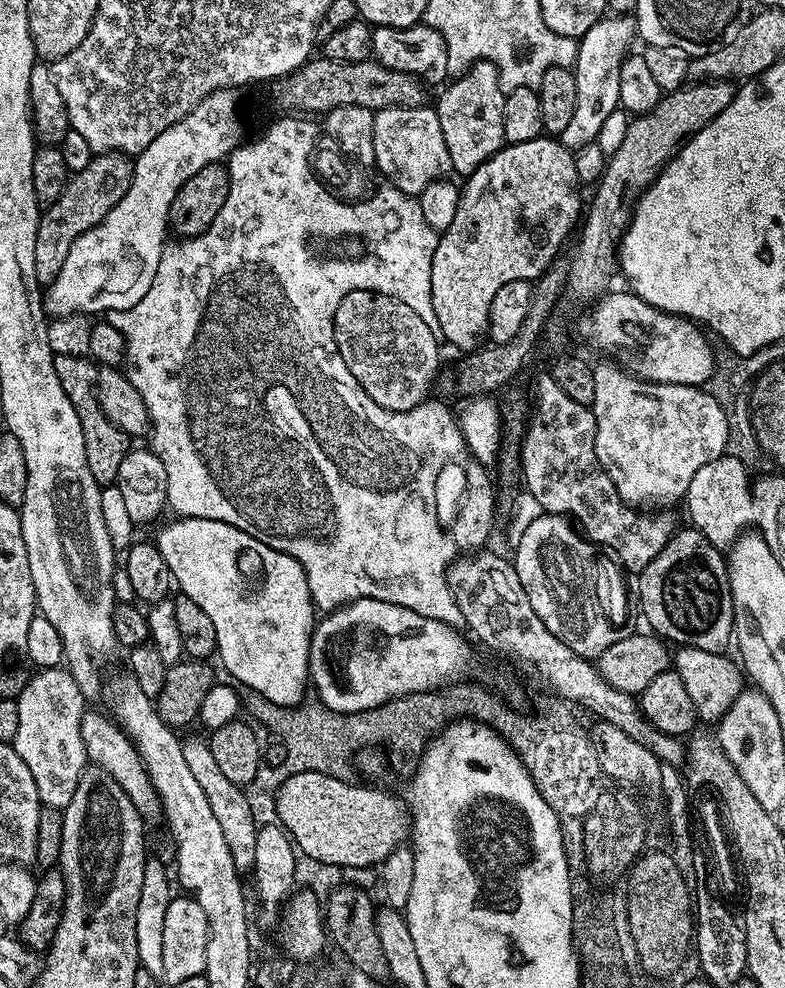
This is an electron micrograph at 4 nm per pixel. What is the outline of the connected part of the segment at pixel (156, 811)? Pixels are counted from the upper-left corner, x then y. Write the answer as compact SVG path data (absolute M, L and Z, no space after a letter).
M92 710L85 711L82 718L82 746L86 746L89 761L95 767L106 770L122 786L122 790L126 790L130 802L134 802L138 814L143 816L145 821L152 822L155 816L161 815L160 799L139 753L127 734L109 715L103 716L102 713Z

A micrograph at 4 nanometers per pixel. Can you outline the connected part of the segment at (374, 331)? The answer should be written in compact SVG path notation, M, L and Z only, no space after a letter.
M351 291L338 304L338 311L334 316L334 336L336 349L350 374L354 375L358 384L378 406L390 411L408 411L429 399L432 380L440 368L440 340L435 329L426 325L422 316L406 303L398 302L392 296L382 295L381 292Z

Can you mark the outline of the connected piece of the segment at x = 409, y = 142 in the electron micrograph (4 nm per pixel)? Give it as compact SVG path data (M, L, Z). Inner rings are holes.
M435 107L375 109L374 158L383 179L408 196L419 197L431 183L445 179L452 172L452 163Z

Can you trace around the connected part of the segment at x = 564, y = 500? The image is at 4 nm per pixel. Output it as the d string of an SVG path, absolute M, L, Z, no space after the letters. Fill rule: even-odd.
M544 374L540 385L536 388L536 416L540 420L529 419L527 421L524 439L518 448L519 471L524 472L524 484L528 487L529 494L532 495L529 497L538 506L542 506L545 513L571 518L575 521L579 531L591 540L593 545L611 553L625 573L644 572L646 566L650 566L650 562L654 562L654 558L662 554L662 546L666 546L673 532L677 531L678 524L672 521L671 511L660 510L655 514L641 514L637 509L629 508L624 503L614 482L610 482L608 475L600 470L600 463L594 450L596 423L591 407L574 402L574 398L570 398L570 394L566 394L558 386L558 382L548 374Z

